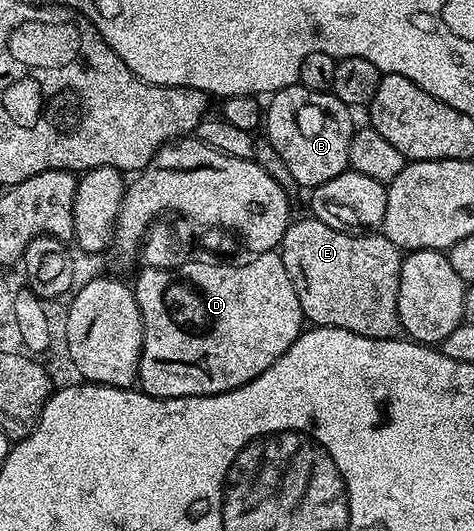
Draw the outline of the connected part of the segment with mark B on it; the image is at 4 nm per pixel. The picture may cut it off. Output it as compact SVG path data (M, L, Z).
M296 84L273 94L269 101L264 109L264 136L276 147L282 160L288 165L295 186L306 185L307 190L312 190L320 183L328 183L328 179L336 179L336 175L347 172L350 140L354 138L356 124L350 118L351 110L340 98L335 97L333 92L321 93Z

